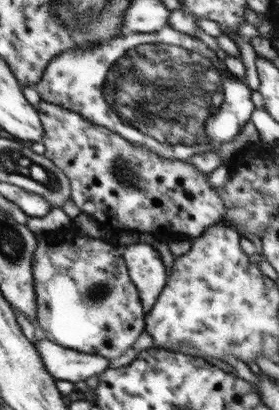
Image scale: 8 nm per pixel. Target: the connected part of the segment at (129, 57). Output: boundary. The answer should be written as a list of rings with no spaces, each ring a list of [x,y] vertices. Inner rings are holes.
[[[167,24],[161,30],[148,33],[128,32],[125,35],[113,37],[108,41],[89,44],[85,48],[77,48],[72,45],[69,50],[54,56],[46,66],[43,78],[33,84],[40,96],[40,100],[51,102],[57,105],[65,106],[67,110],[78,111],[87,122],[102,125],[111,130],[111,132],[126,138],[131,144],[144,146],[147,150],[162,155],[163,158],[171,158],[175,160],[186,161],[190,156],[209,152],[219,151],[223,142],[231,142],[243,129],[246,122],[250,121],[253,111],[256,109],[251,101],[252,90],[247,86],[245,81],[237,78],[227,70],[222,56],[216,50],[211,50],[200,38],[191,36],[184,32],[175,30],[171,25]]]

